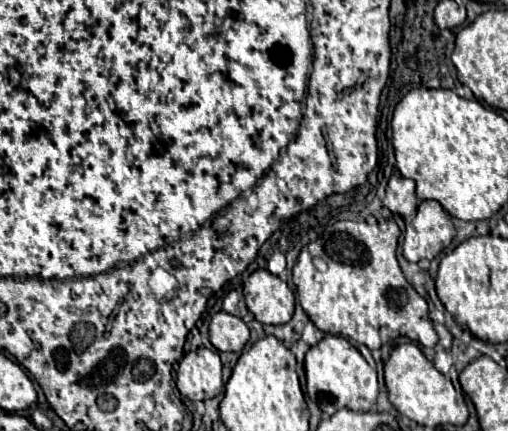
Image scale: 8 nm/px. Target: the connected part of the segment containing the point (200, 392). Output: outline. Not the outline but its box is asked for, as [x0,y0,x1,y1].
[176,347,224,401]

